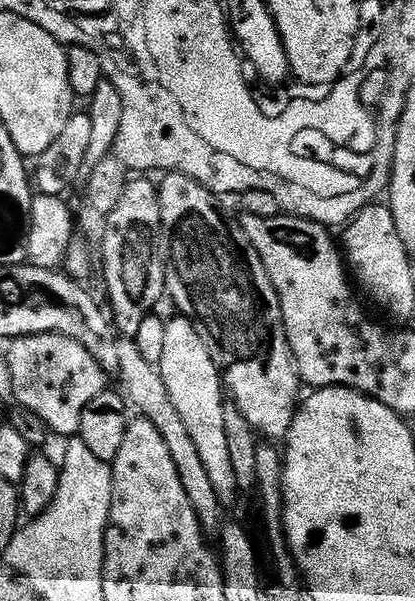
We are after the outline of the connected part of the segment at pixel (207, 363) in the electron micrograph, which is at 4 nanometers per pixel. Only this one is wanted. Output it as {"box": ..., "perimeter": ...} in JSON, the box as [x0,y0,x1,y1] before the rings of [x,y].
{"box":[157,315,238,507],"perimeter":[[[175,315],[175,318],[167,321],[165,347],[157,368],[165,383],[165,391],[169,391],[169,399],[173,399],[173,407],[177,407],[177,415],[181,415],[181,420],[185,422],[185,428],[189,430],[193,444],[201,455],[201,464],[217,491],[217,499],[224,507],[231,507],[235,497],[237,498],[238,485],[224,432],[223,378],[209,355],[209,347],[205,347],[201,335],[197,335],[197,327],[193,327],[188,317]]]}

